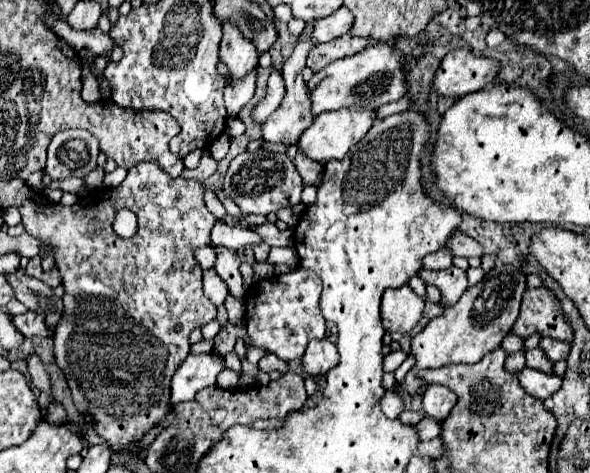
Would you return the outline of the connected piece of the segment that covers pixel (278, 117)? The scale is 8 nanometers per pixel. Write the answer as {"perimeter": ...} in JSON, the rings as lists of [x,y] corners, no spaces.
{"perimeter":[[[306,22],[302,34],[300,34],[300,42],[296,44],[292,56],[284,62],[282,66],[282,78],[284,78],[284,86],[286,86],[286,96],[282,98],[278,110],[274,114],[268,116],[268,120],[262,124],[262,134],[264,134],[264,140],[266,142],[284,142],[284,144],[294,144],[298,140],[298,136],[312,124],[314,120],[314,114],[312,114],[312,100],[310,100],[310,90],[306,86],[306,82],[302,80],[302,68],[306,66],[306,58],[308,58],[308,52],[316,46],[312,42],[312,28],[314,28],[314,22]]]}

